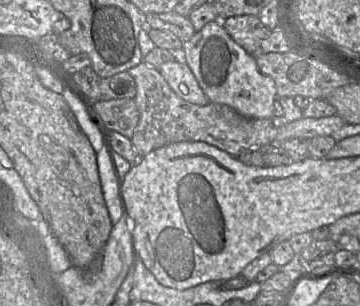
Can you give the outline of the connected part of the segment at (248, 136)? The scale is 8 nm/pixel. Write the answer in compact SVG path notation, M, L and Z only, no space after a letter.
M144 61L128 72L136 83L134 100L140 114L131 142L141 156L165 145L184 141L206 142L231 156L237 156L244 149L265 148L275 143L279 122L275 118L247 118L227 105L212 102L205 106L192 104L178 97L160 71Z

